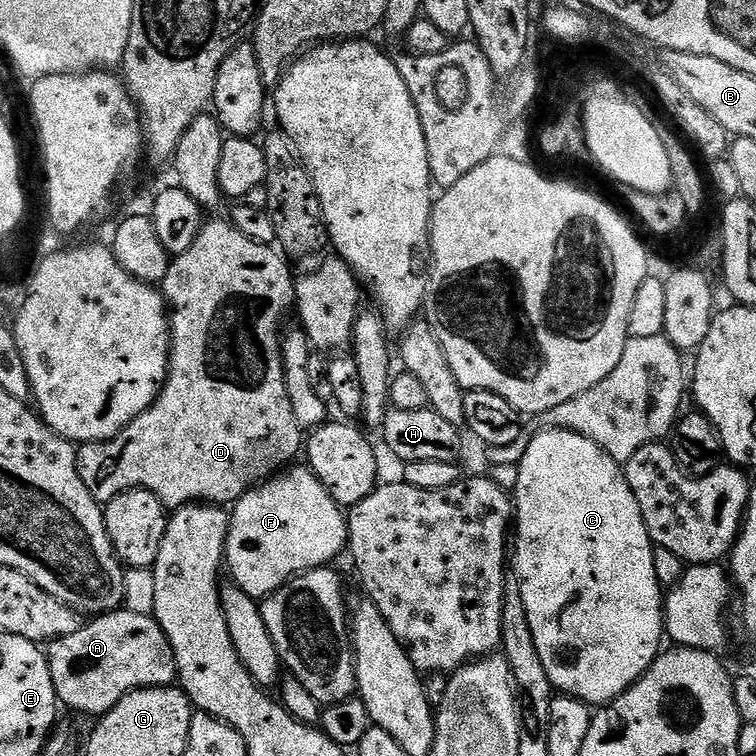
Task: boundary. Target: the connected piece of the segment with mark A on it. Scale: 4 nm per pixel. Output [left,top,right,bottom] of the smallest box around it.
[47,611,177,718]

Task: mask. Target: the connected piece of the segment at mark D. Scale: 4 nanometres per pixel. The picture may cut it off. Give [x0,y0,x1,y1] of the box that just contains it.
[76,218,302,510]

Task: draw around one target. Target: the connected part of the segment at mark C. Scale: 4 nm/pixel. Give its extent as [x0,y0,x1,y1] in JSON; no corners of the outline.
[514,428,666,706]

